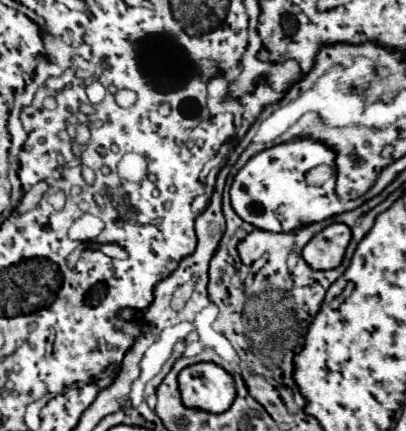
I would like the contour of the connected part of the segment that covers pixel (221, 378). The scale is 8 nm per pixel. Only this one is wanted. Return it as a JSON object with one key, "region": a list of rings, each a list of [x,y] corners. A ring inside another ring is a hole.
{"region":[[[211,362],[187,366],[177,376],[183,406],[211,414],[225,412],[235,400],[233,378]]]}

